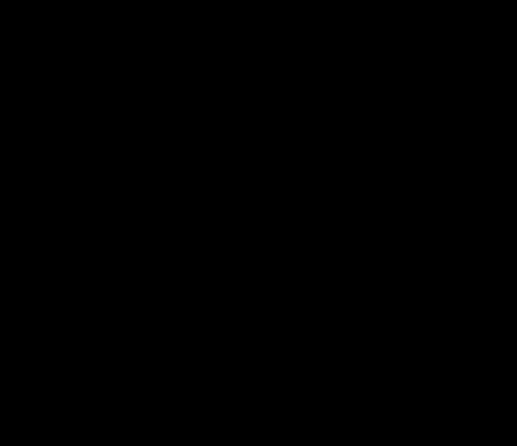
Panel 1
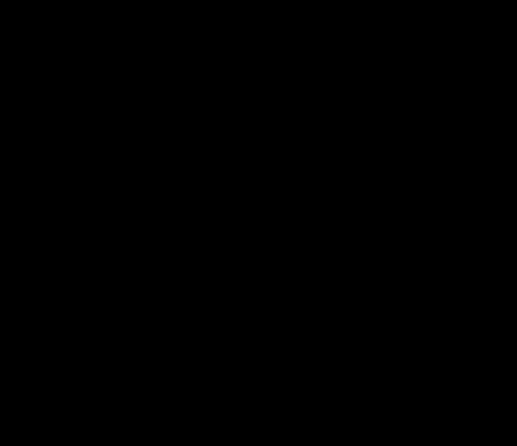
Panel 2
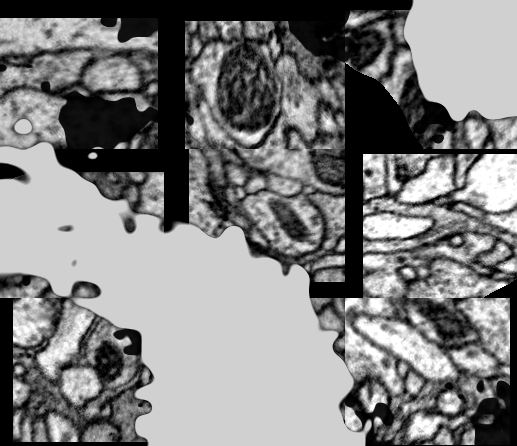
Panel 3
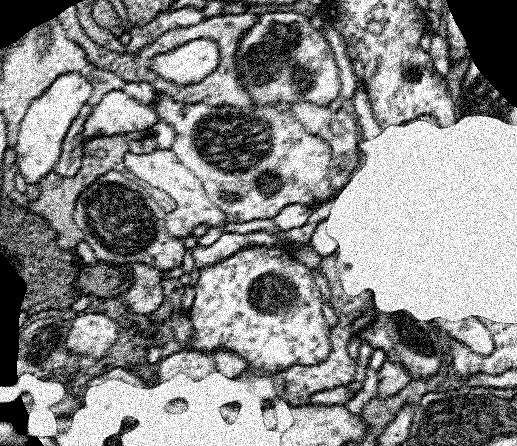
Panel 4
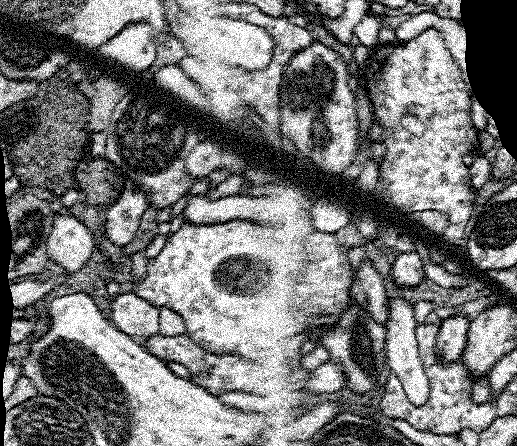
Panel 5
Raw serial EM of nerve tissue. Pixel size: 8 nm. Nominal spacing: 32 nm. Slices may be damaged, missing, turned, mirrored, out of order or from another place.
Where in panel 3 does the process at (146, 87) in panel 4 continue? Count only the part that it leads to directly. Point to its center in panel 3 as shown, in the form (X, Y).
(496, 180)

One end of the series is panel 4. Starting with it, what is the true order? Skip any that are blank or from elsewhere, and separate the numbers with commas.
4, 5, 3

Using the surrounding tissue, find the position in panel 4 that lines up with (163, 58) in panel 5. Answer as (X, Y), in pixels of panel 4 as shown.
(101, 88)

